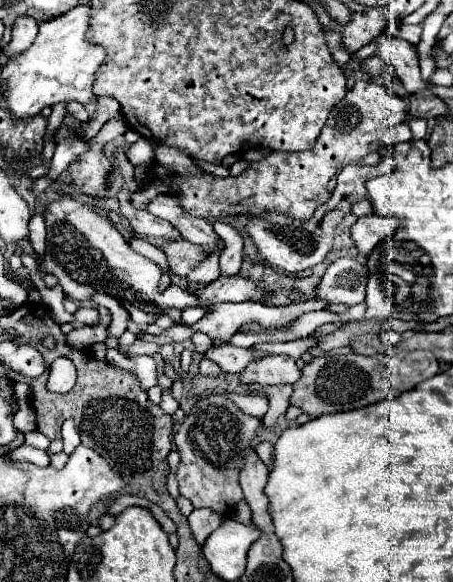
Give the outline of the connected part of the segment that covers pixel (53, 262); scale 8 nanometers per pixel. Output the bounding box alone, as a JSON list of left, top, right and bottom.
[39,192,213,326]

